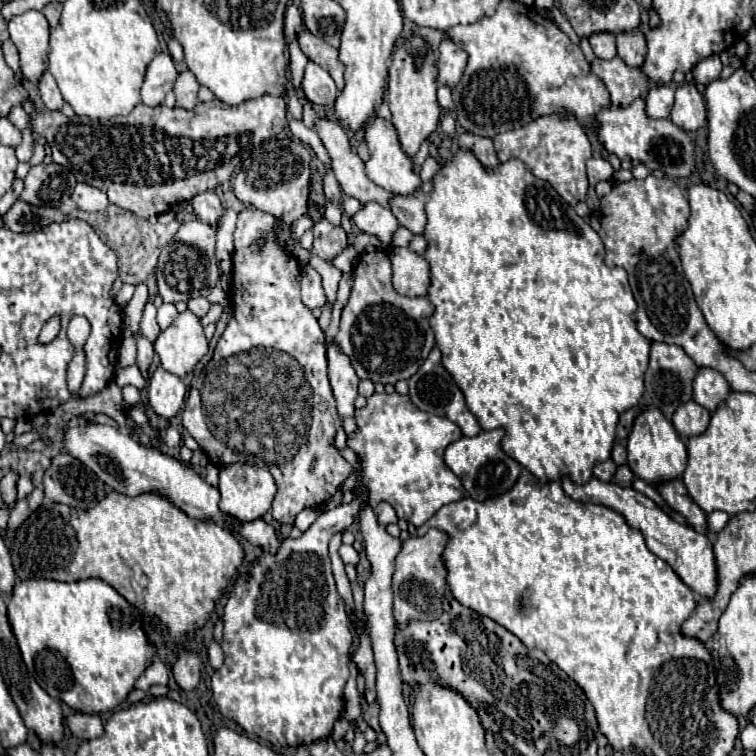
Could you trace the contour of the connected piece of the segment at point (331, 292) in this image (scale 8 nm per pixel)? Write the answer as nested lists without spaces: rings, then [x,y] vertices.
[[[320,261],[318,265],[318,273],[322,275],[322,285],[324,285],[324,291],[326,291],[326,299],[334,305],[334,299],[336,299],[336,291],[338,291],[338,283],[340,283],[340,277],[342,277],[342,271],[328,265],[326,261]]]

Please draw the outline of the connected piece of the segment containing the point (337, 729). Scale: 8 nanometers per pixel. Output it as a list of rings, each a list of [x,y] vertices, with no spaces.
[[[343,717],[339,718],[333,726],[331,737],[335,741],[344,739],[348,729],[350,728],[350,723]]]

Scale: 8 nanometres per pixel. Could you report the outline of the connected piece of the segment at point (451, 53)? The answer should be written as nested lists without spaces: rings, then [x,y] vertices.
[[[450,39],[442,41],[438,49],[438,71],[440,71],[438,83],[454,89],[462,79],[466,63],[468,63],[468,57],[464,49],[454,45]]]

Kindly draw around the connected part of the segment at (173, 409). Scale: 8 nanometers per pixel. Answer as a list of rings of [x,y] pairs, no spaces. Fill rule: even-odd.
[[[158,365],[154,375],[150,377],[150,385],[148,385],[150,407],[160,417],[170,419],[182,409],[184,395],[186,395],[186,387],[184,387],[182,379],[174,373],[162,369],[162,365]]]

